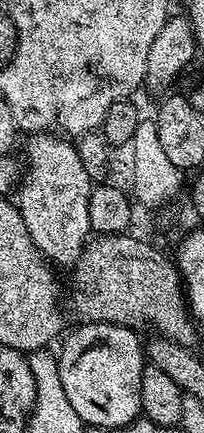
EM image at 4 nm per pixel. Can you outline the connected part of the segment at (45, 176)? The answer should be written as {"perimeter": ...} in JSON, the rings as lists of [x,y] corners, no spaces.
{"perimeter":[[[54,132],[32,133],[26,140],[27,165],[25,161],[25,172],[17,189],[19,213],[25,219],[25,227],[29,227],[33,243],[52,266],[74,267],[92,236],[89,195],[93,182],[81,163],[78,148],[66,136]]]}

